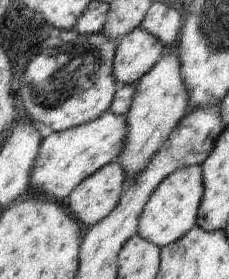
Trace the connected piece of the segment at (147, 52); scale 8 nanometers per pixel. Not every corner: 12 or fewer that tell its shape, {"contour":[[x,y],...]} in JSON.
{"contour":[[138,27],[118,41],[116,81],[136,84],[165,45]]}

